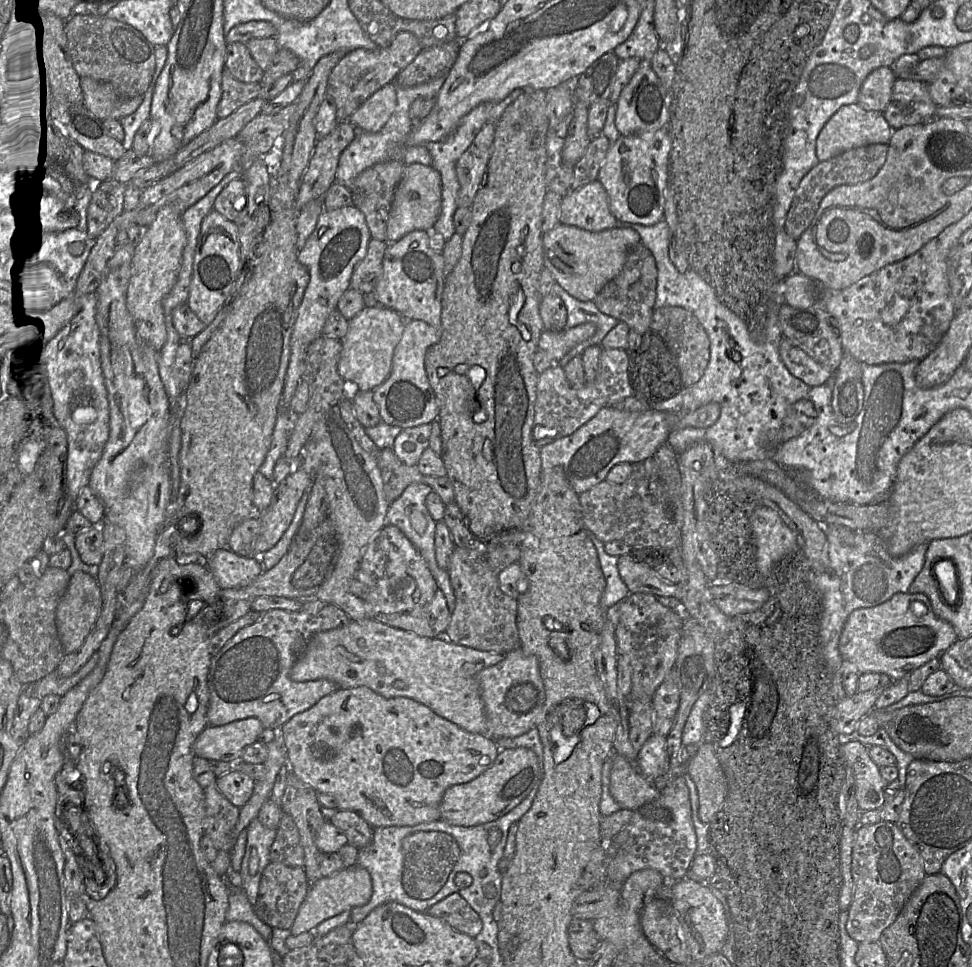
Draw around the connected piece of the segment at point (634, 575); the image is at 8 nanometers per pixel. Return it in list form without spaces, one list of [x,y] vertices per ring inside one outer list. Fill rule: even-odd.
[[[630,554],[618,558],[618,571],[631,594],[647,593],[674,597],[681,600],[686,595],[682,584],[672,584],[662,579],[657,571],[645,563],[637,562]]]

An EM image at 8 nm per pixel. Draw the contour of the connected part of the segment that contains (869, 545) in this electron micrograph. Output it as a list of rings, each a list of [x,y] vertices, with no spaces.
[[[825,525],[829,546],[830,571],[815,574],[814,583],[823,595],[824,611],[820,626],[820,642],[829,669],[836,673],[843,661],[839,639],[850,613],[889,600],[894,594],[908,592],[921,571],[928,543],[923,543],[903,556],[891,555],[880,531],[857,531],[842,525]]]

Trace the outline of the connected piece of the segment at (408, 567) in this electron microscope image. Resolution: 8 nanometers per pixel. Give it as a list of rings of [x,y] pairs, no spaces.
[[[385,525],[372,538],[362,554],[360,569],[374,581],[374,587],[364,598],[369,618],[423,637],[444,636],[451,620],[446,597],[437,585],[420,552],[398,527]]]

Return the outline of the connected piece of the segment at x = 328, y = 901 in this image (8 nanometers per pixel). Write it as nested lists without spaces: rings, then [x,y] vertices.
[[[360,866],[345,867],[335,874],[324,876],[310,885],[306,898],[290,928],[291,935],[298,935],[315,928],[324,920],[354,907],[367,904],[372,896],[372,880],[369,872]]]

